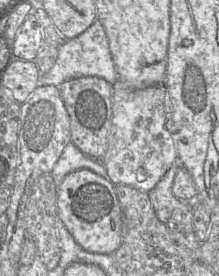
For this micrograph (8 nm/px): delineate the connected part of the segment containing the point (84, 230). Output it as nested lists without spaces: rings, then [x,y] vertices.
[[[88,169],[66,175],[56,189],[57,215],[75,242],[85,251],[114,254],[122,244],[122,220],[115,185]]]

